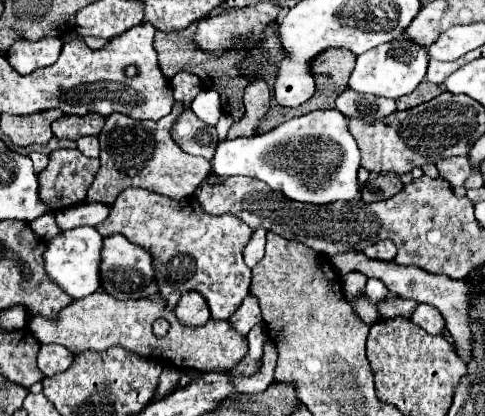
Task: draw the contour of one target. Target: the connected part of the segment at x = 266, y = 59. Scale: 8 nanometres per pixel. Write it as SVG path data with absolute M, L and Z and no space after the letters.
M194 21L190 27L186 27L182 31L168 31L168 33L156 31L154 49L158 53L160 69L168 79L172 79L180 71L198 75L202 79L204 89L214 89L220 93L224 113L230 113L234 117L234 121L238 121L244 113L242 95L244 95L246 85L252 81L252 77L264 79L270 85L270 89L274 87L276 69L278 69L280 59L284 57L284 51L282 51L280 39L278 39L278 23L274 21L270 27L266 27L266 43L262 43L262 47L258 47L258 51L226 51L226 55L218 55L218 59L214 59L212 55L206 55L206 51L198 51L198 47L194 47L194 27L196 25L198 25L198 21Z

